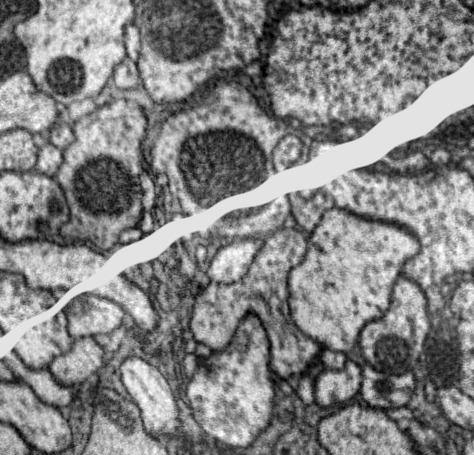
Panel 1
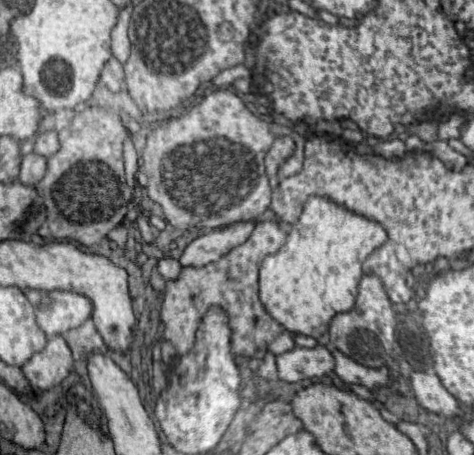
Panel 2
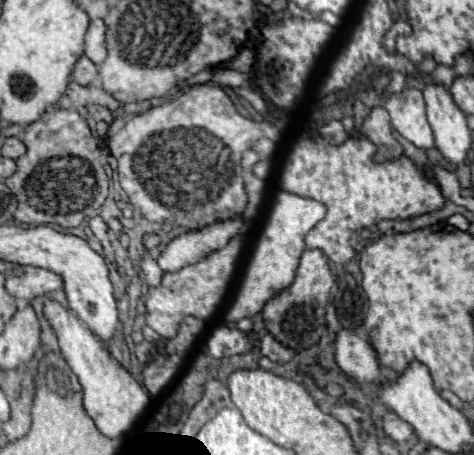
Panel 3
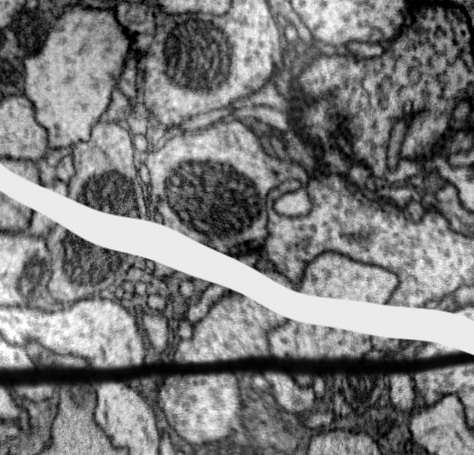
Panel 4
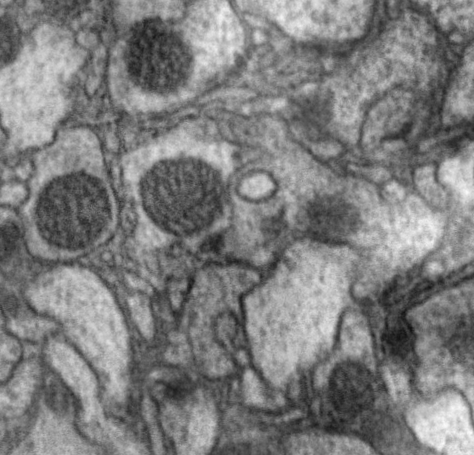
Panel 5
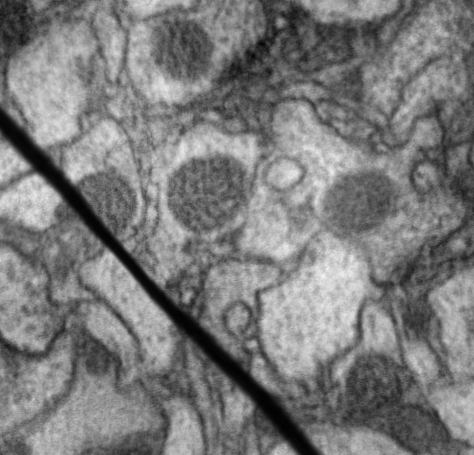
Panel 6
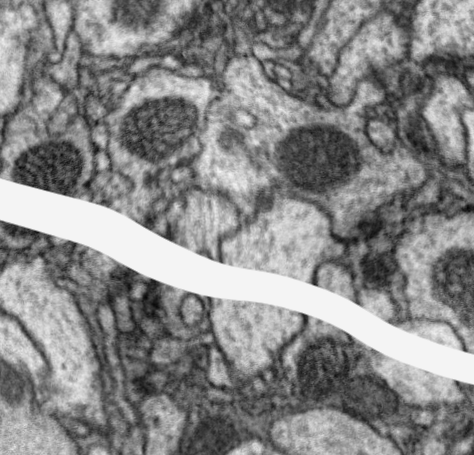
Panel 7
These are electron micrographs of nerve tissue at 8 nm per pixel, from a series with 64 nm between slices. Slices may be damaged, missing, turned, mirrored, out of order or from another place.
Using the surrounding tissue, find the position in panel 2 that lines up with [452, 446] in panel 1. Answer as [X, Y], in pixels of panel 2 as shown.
[434, 439]

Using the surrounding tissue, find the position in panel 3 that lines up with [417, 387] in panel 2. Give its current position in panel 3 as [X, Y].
[344, 360]

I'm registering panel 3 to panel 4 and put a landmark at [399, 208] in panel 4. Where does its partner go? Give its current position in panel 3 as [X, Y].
[326, 137]

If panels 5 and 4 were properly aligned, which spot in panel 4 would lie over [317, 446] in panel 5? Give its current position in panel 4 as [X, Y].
[337, 453]

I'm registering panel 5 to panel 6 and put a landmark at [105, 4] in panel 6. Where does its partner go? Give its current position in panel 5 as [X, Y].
[87, 21]

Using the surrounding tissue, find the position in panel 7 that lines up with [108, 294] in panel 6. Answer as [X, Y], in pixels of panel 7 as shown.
[15, 309]

